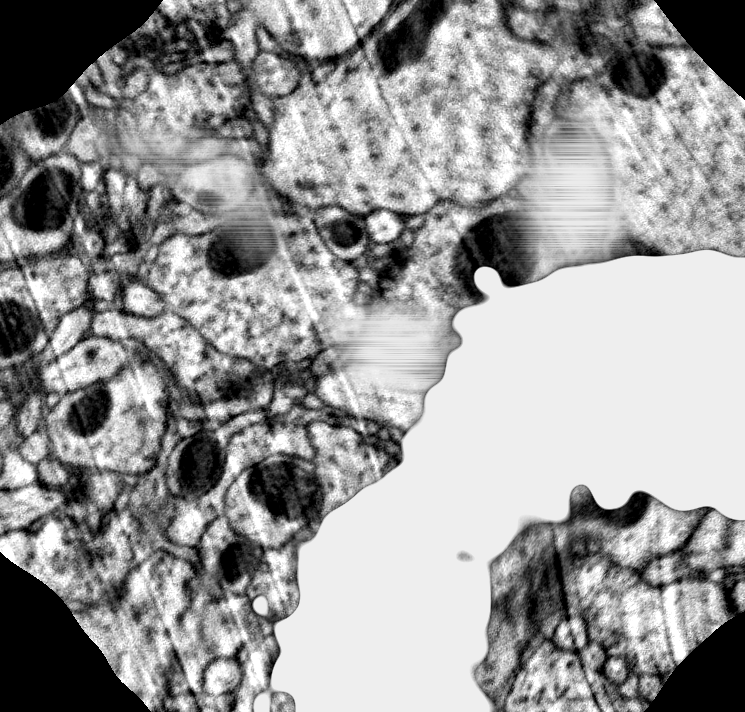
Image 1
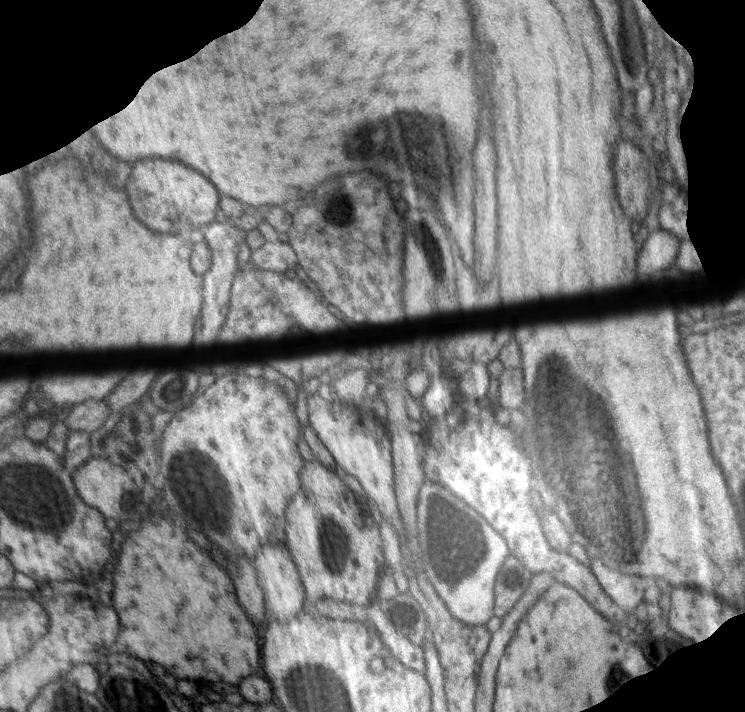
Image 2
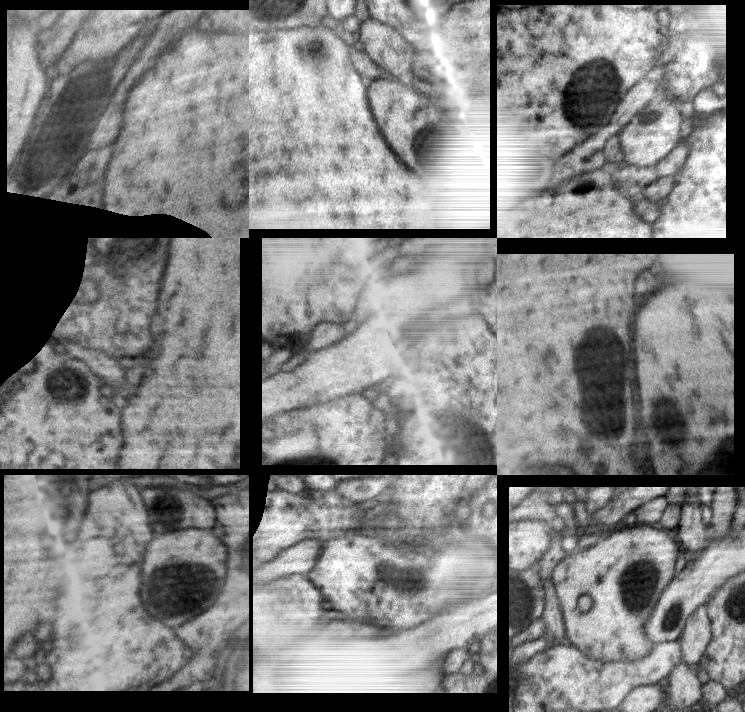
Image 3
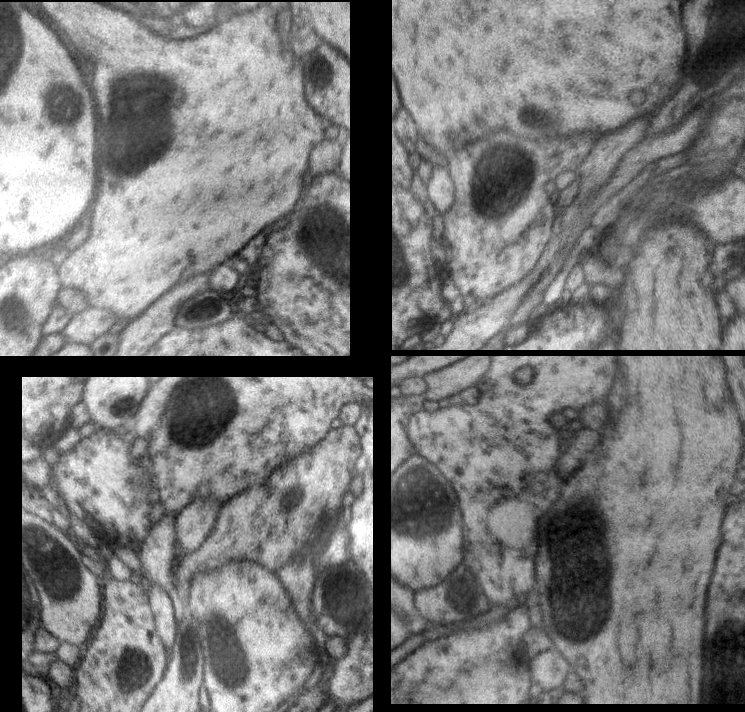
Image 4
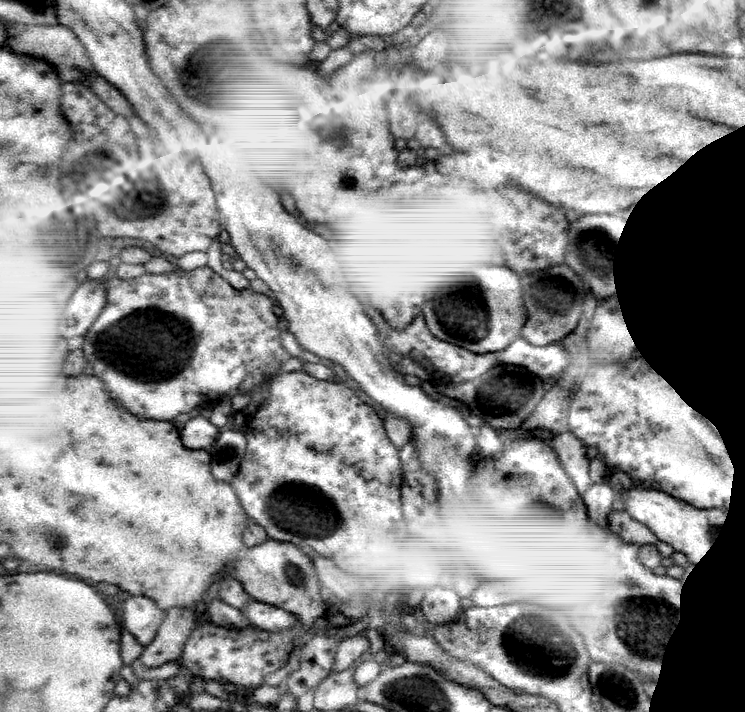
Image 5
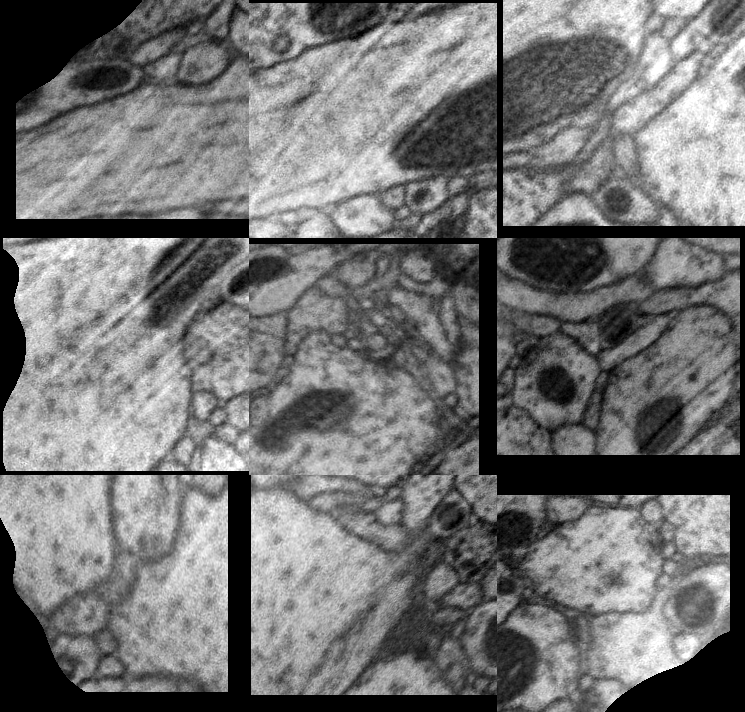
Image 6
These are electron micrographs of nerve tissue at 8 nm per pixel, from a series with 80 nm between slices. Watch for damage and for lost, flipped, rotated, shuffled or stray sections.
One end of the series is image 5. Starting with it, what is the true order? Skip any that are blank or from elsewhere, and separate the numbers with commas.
5, 1, 3, 4, 2, 6

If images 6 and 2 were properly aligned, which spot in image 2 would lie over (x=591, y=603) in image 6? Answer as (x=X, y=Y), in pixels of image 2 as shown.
(x=124, y=595)

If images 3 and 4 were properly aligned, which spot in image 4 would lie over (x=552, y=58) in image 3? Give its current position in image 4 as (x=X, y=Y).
(x=260, y=423)

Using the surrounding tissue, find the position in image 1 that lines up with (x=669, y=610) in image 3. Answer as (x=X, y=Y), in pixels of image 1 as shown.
(x=82, y=364)

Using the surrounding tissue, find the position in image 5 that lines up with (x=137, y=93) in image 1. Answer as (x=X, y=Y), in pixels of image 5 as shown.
(x=266, y=691)

